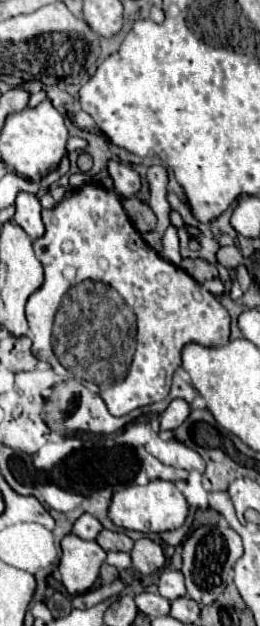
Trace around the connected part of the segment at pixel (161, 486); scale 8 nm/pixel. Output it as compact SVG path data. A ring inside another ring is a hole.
M142 469L132 483L140 486L126 486L127 484L117 486L115 492L120 492L116 492L112 496L108 516L116 526L148 534L148 532L176 530L176 528L180 528L184 524L186 514L188 514L188 502L172 482L166 482L166 480L152 480L150 482L147 479L145 470Z

